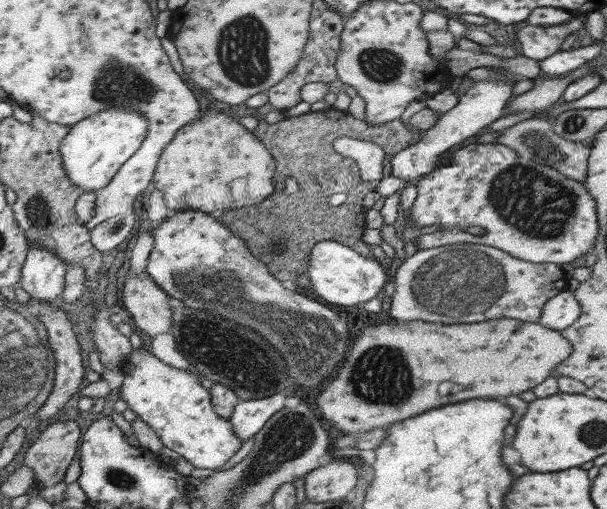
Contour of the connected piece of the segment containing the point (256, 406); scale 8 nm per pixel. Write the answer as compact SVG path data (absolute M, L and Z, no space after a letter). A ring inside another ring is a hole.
M290 391L259 400L240 400L229 419L233 423L233 430L242 441L254 439L266 422L285 406L288 397Z

